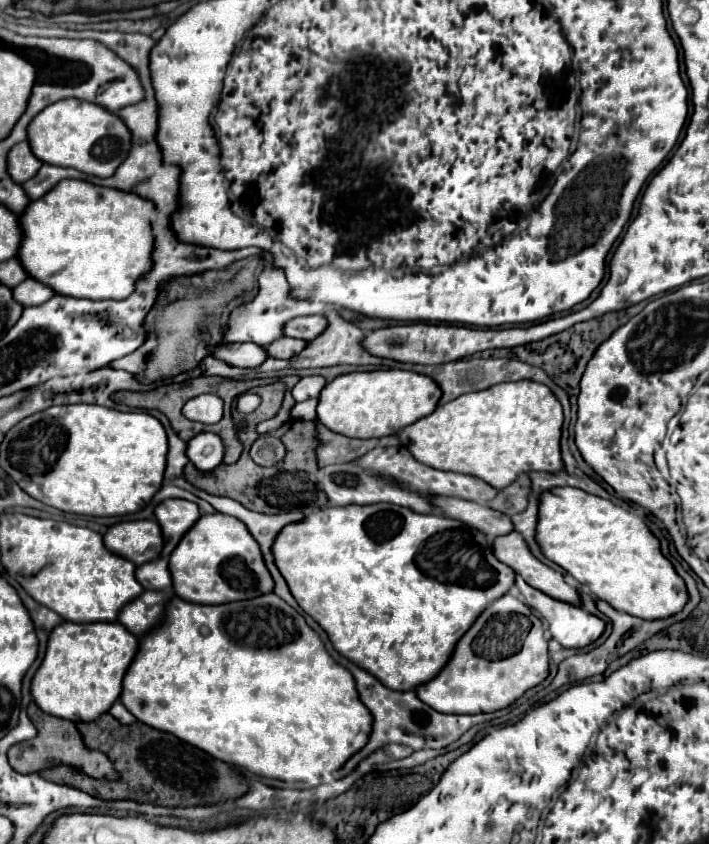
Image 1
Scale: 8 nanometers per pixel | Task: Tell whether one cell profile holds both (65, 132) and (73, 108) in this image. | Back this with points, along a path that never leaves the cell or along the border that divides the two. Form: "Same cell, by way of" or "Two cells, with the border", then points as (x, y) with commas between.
Same cell, by way of (63, 119)

